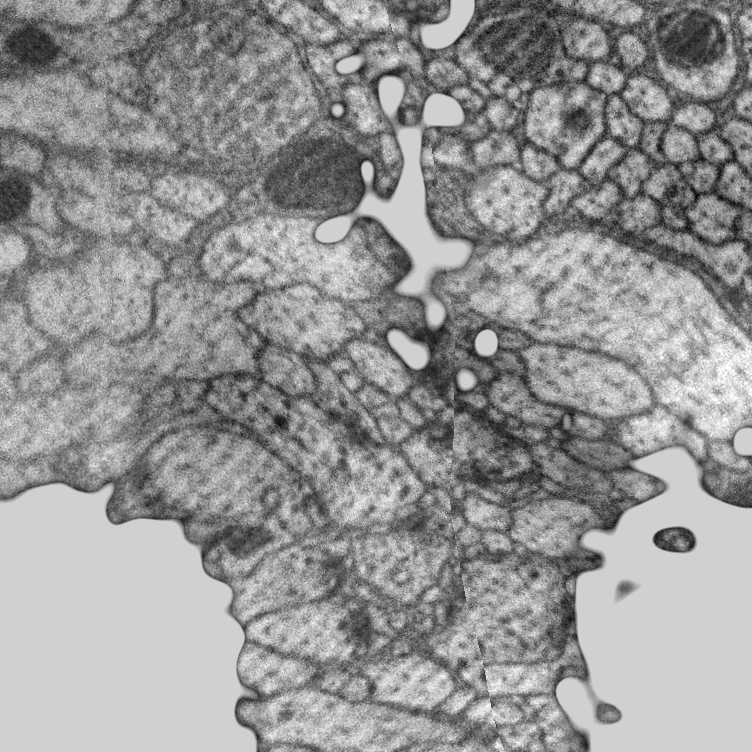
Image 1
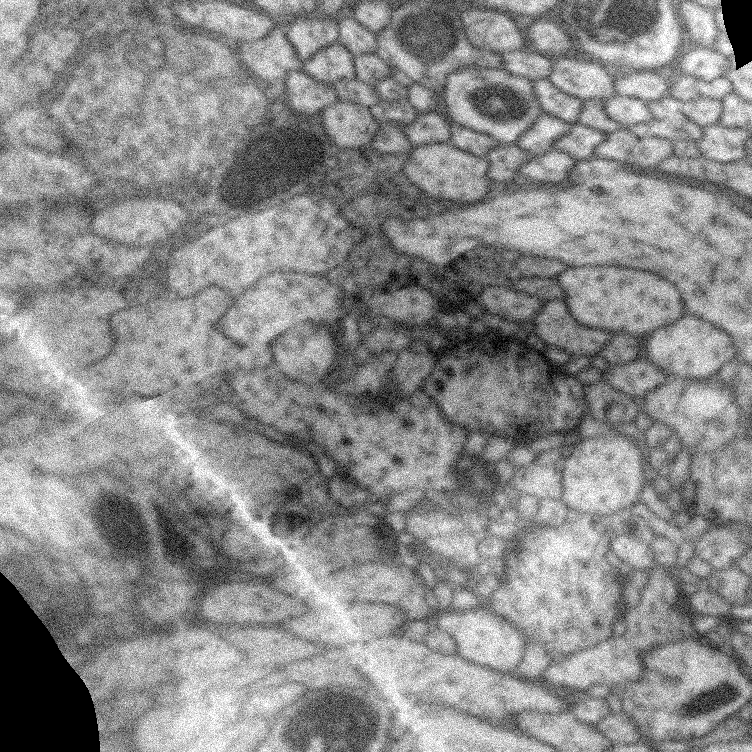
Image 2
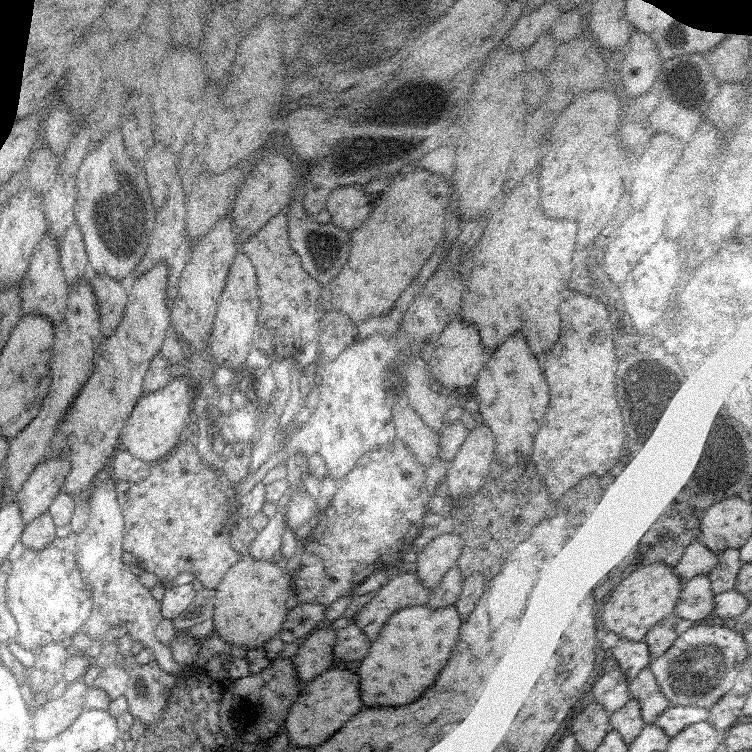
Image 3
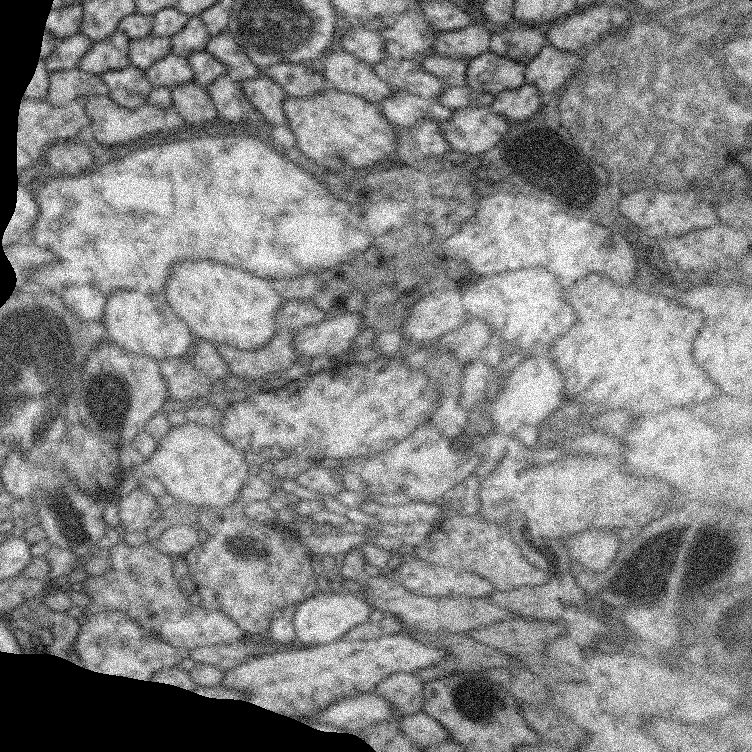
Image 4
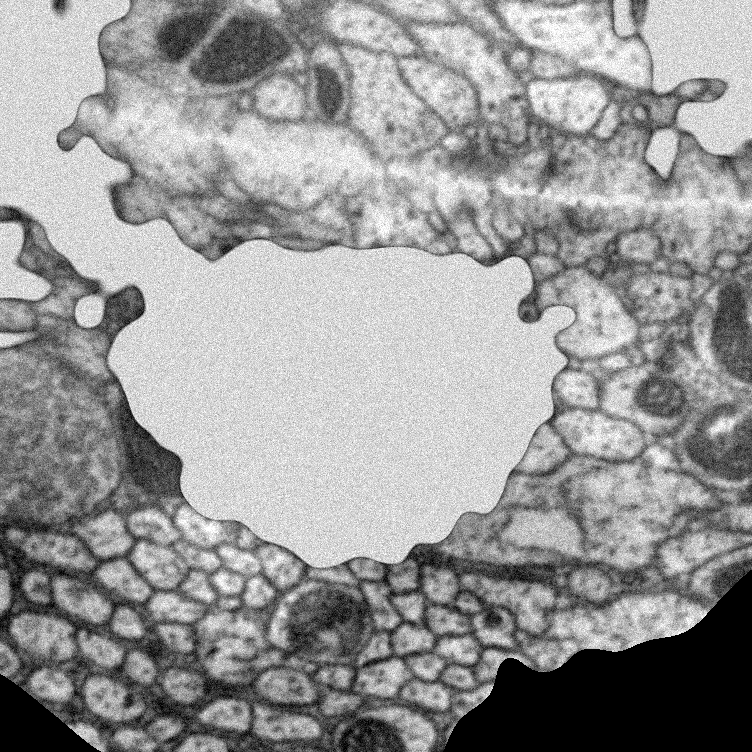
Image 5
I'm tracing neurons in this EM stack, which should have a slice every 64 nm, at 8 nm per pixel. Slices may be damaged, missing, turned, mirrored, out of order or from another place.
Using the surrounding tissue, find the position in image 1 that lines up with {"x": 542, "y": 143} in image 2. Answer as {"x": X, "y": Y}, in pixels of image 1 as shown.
{"x": 601, "y": 173}

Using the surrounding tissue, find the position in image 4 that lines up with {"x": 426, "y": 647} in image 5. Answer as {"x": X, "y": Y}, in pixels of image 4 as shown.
{"x": 175, "y": 40}

